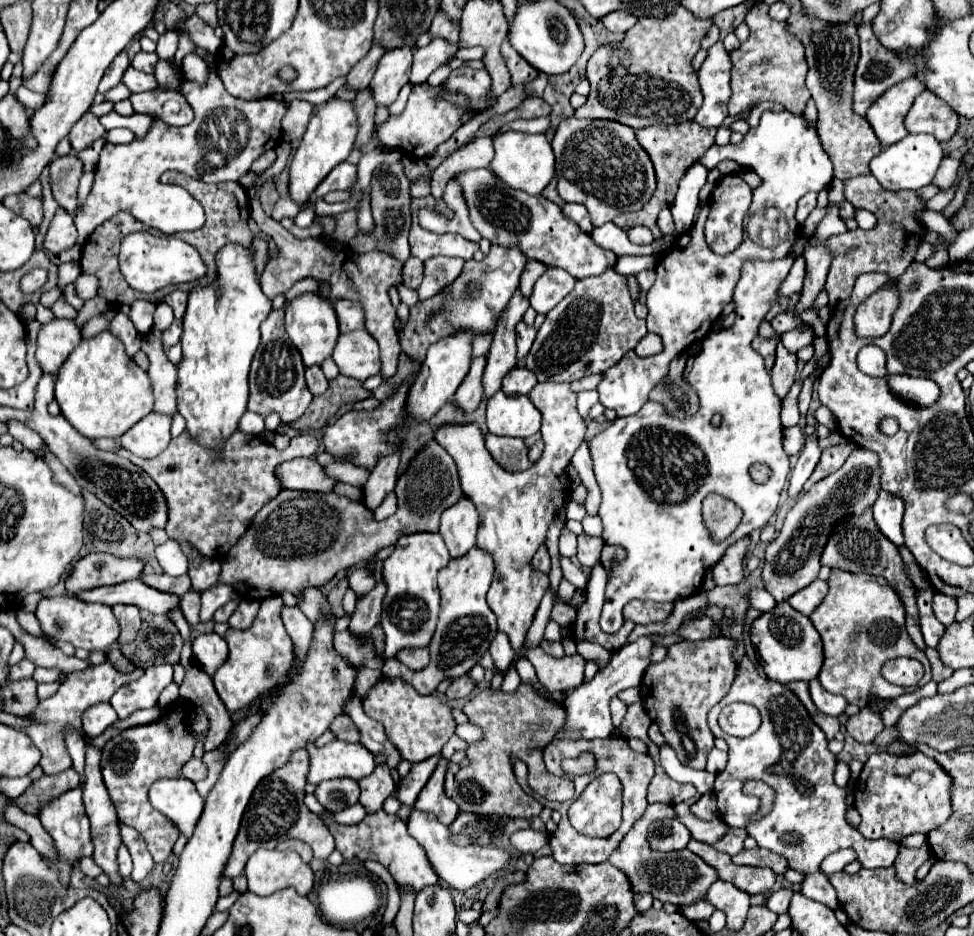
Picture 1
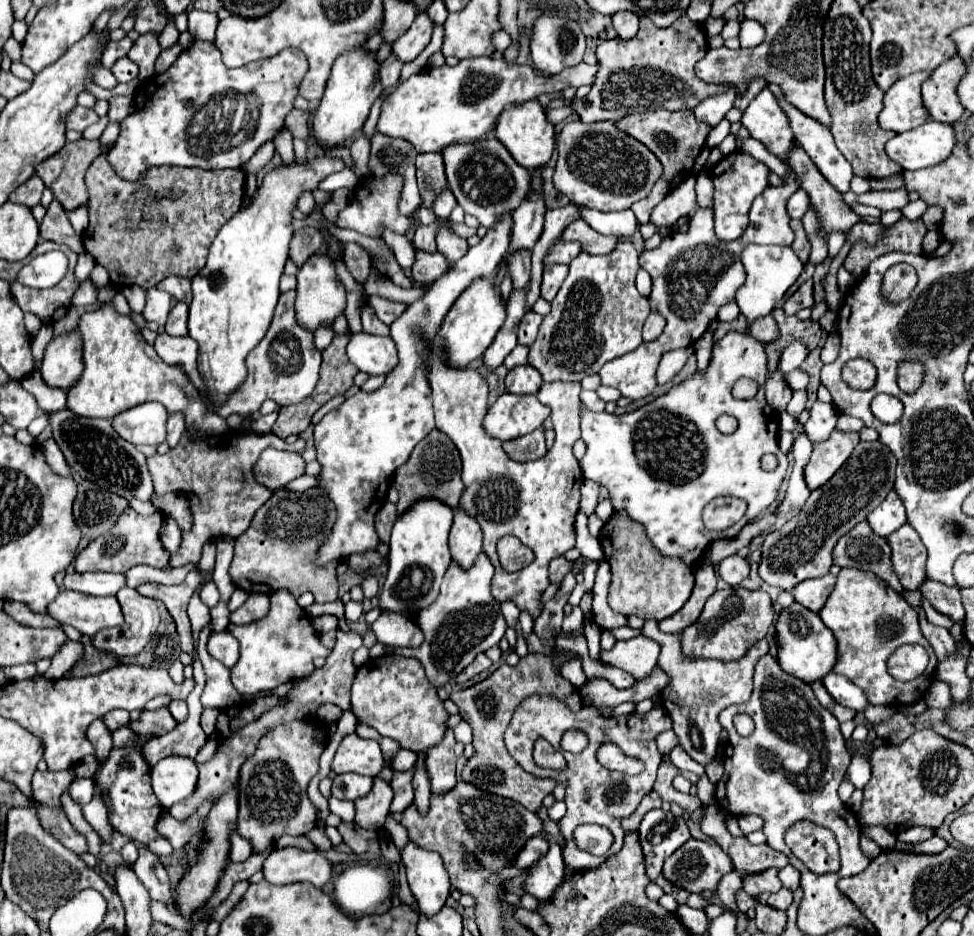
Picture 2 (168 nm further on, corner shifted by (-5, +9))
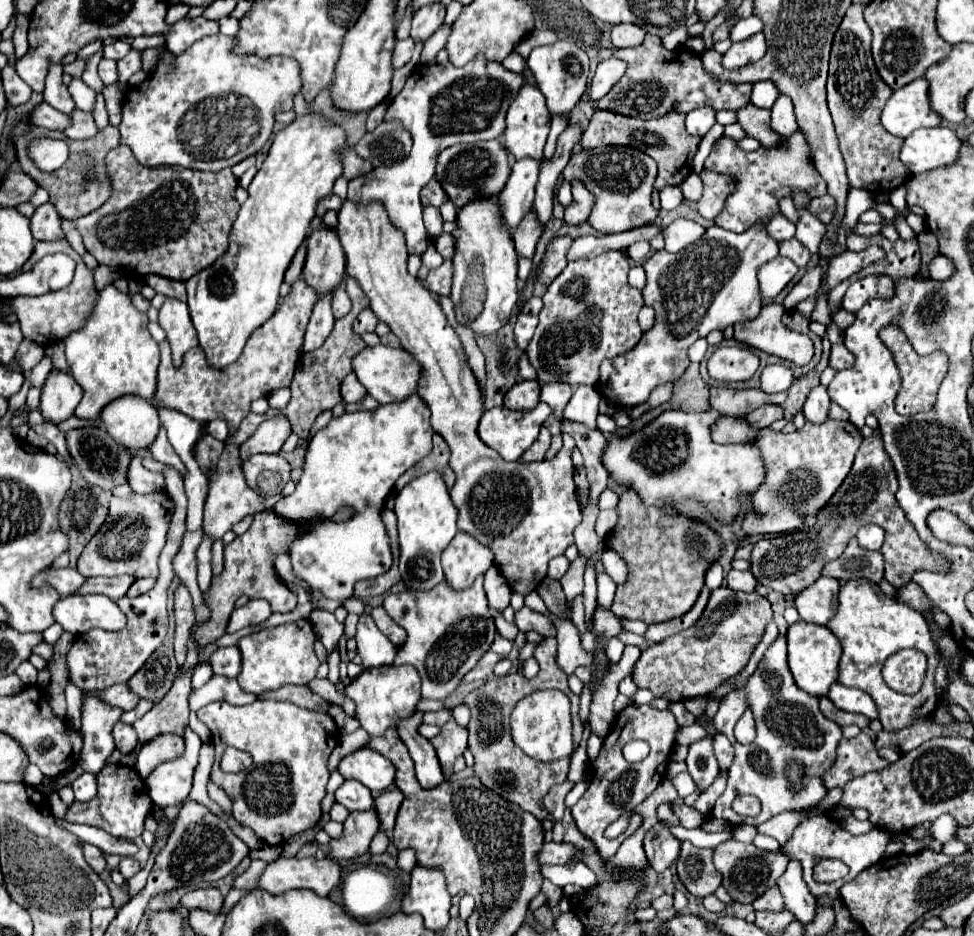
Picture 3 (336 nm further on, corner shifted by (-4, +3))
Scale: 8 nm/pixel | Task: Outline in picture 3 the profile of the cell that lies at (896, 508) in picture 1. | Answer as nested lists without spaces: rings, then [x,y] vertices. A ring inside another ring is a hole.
[[[866,524],[858,530],[856,538],[866,550],[880,550],[884,544],[884,530],[878,524]]]

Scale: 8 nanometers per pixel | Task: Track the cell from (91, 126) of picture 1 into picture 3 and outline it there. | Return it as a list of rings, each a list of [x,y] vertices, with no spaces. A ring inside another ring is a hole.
[[[40,102],[40,104],[32,110],[30,118],[32,118],[32,124],[44,126],[44,128],[48,128],[48,130],[66,130],[66,128],[72,124],[72,118],[70,118],[68,114],[64,114],[64,112],[56,110],[56,108],[52,108],[52,106],[46,104],[46,102]]]

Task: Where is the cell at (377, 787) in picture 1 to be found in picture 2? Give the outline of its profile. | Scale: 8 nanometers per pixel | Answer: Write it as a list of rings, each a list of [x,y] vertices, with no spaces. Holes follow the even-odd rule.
[[[375,778],[371,794],[355,802],[355,824],[361,826],[363,830],[383,828],[385,818],[389,814],[391,798],[393,798],[391,786],[385,780]]]

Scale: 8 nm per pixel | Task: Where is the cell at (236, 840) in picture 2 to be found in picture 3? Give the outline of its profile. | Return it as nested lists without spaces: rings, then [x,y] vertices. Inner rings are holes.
[[[210,779],[207,784],[208,795],[226,814],[232,814],[232,800],[226,796],[226,792],[222,788],[218,787]]]

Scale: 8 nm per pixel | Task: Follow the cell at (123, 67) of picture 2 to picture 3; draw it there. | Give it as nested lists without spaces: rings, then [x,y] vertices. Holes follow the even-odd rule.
[[[102,58],[100,64],[98,64],[98,74],[100,78],[104,80],[104,84],[114,84],[118,80],[118,68],[116,68],[116,62],[114,60],[106,60]]]

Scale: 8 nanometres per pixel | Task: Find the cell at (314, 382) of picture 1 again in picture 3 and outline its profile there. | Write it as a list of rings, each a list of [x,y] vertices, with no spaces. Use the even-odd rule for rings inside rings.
[[[326,296],[326,298],[316,302],[310,324],[306,328],[306,336],[304,336],[304,352],[320,348],[320,344],[330,336],[330,332],[334,328],[334,316],[330,310],[330,300],[332,300],[332,296]]]

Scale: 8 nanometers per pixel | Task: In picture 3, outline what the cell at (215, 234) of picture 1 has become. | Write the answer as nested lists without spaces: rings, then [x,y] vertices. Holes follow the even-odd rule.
[[[120,144],[106,154],[106,170],[112,182],[110,200],[76,220],[84,246],[98,264],[118,268],[124,276],[158,274],[186,282],[224,254],[230,226],[240,210],[234,198],[238,180],[230,168],[222,172],[148,168],[136,164],[130,148]]]

